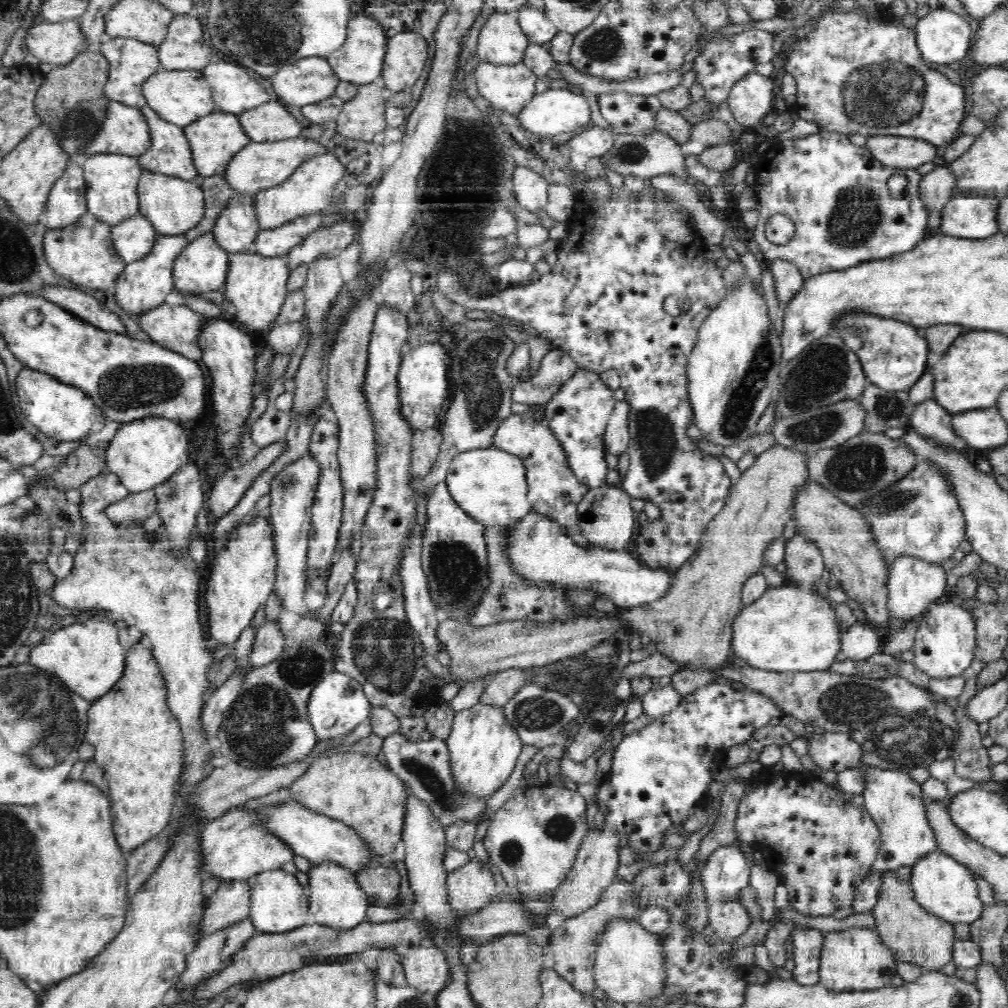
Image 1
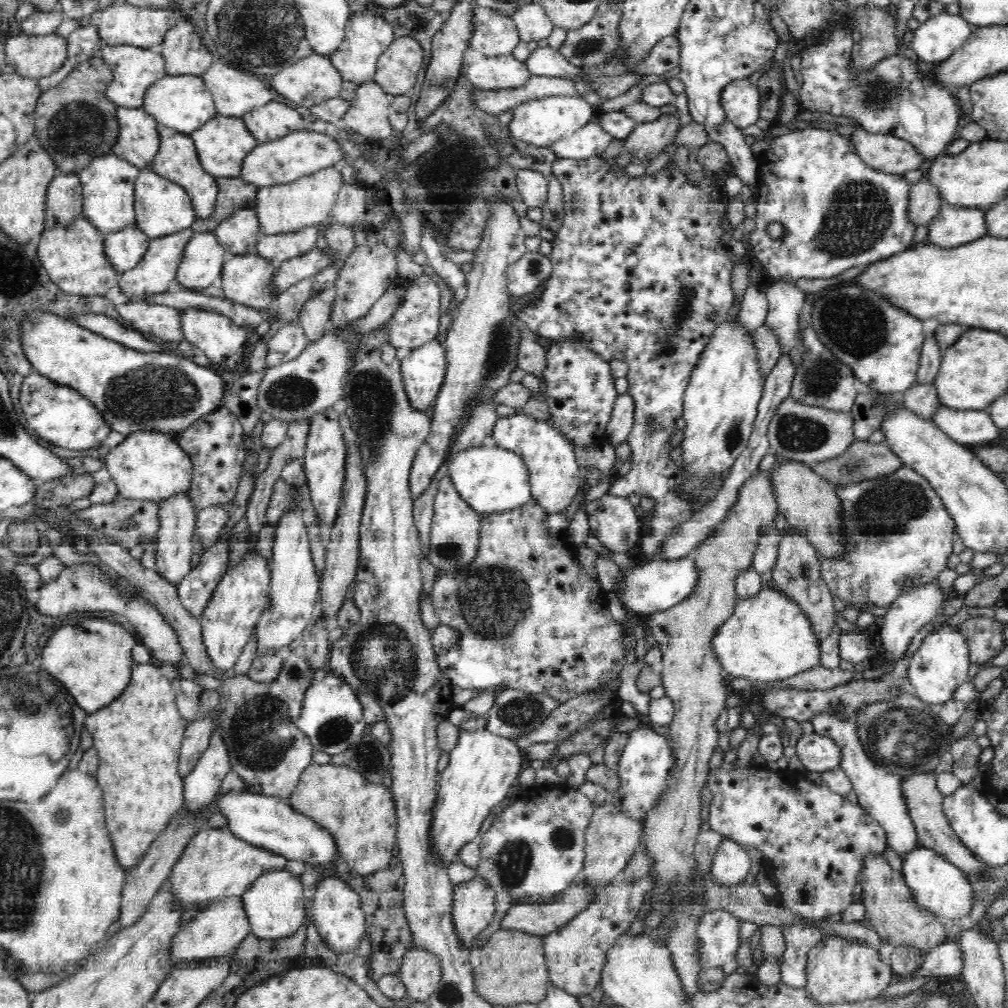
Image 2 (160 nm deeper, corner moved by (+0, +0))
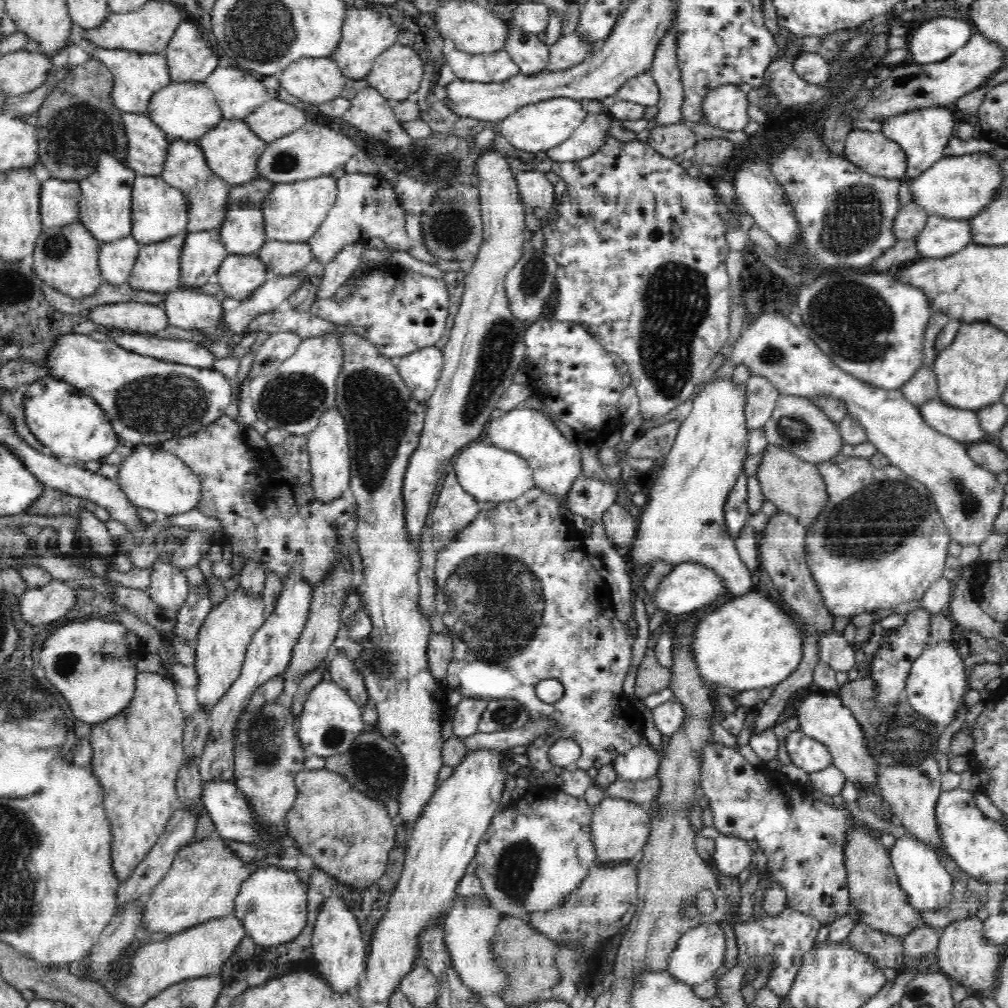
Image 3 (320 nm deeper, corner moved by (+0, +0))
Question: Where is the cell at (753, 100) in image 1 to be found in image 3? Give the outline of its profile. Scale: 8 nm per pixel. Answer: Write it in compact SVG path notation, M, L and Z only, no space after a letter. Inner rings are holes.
M726 83L714 89L704 100L705 114L710 126L730 132L744 130L749 122L749 100L736 83Z

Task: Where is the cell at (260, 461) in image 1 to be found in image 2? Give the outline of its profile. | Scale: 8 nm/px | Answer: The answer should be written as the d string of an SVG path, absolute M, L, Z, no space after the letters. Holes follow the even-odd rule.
M226 504L225 506L218 506L218 508L208 506L208 508L197 512L197 534L193 541L200 544L202 550L206 550L218 542L218 536L225 528L230 509L230 505Z

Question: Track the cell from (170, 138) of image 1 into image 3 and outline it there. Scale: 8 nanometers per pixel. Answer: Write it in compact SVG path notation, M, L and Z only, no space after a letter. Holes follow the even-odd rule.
M193 139L170 141L167 144L166 159L163 160L160 176L170 186L180 189L184 193L188 205L187 230L189 232L218 229L221 226L229 211L226 202L228 202L230 185L210 169L202 147L197 141Z

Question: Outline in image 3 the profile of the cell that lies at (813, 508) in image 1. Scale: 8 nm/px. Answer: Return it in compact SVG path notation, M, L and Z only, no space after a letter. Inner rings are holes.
M768 444L763 450L758 468L757 479L765 500L770 500L777 506L778 510L794 517L804 528L814 526L821 510L828 502L826 483L822 475L819 474L817 465L802 460L784 447Z

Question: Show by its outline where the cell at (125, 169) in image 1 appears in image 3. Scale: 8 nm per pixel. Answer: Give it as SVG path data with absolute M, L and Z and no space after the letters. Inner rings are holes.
M104 153L98 158L98 166L88 178L79 182L81 201L79 202L79 218L82 223L101 243L114 242L131 234L132 189L137 174L125 162L111 154Z

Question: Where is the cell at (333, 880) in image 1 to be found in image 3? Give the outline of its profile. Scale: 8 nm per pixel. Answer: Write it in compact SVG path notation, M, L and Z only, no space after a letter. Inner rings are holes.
M330 896L324 900L315 919L311 947L313 958L316 960L316 974L328 982L332 989L353 992L359 984L360 974L366 970L367 946L361 931L361 923L343 896Z

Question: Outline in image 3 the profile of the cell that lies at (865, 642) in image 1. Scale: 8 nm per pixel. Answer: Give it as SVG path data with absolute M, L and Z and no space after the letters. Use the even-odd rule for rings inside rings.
M828 631L817 638L819 662L827 664L834 672L847 672L854 674L856 663L854 652L850 643L846 641L843 633Z

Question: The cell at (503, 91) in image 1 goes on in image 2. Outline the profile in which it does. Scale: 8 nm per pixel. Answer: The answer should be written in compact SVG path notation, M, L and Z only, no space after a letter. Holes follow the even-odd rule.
M512 54L482 57L466 66L466 76L474 87L488 91L518 90L526 86L532 75L524 61Z

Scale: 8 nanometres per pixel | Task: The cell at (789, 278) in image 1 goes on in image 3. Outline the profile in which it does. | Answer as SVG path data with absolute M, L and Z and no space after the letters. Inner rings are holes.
M764 314L758 317L748 330L741 332L734 346L729 348L728 354L724 355L724 361L727 359L728 362L735 363L732 364L735 367L744 363L754 376L765 376L782 395L789 394L807 399L812 396L833 396L841 400L847 408L847 416L858 421L858 425L866 431L867 440L874 443L877 450L888 457L890 465L919 480L929 490L951 540L961 545L979 545L994 534L994 520L1000 514L1004 500L1004 485L996 481L995 473L986 470L986 467L978 466L969 457L968 449L964 448L961 442L930 427L922 417L919 407L908 401L900 389L878 388L844 372L822 353L805 332L796 330L796 326L780 314Z

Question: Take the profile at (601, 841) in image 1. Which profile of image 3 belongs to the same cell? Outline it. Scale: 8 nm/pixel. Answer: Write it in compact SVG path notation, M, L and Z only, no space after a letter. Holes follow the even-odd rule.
M604 798L593 808L591 818L591 838L594 842L598 865L615 865L630 861L648 843L651 814L647 806L640 806L622 798Z

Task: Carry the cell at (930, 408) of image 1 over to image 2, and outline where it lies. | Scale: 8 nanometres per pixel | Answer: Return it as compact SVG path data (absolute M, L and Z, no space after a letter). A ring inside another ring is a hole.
M916 382L901 394L901 398L906 408L931 422L938 407L942 406L933 383Z

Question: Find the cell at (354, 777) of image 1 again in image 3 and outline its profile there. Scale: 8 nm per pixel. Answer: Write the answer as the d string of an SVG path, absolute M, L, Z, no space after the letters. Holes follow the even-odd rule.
M323 768L323 770L312 771L303 770L297 775L296 780L298 794L292 809L288 812L288 815L286 815L285 818L285 827L287 828L286 837L291 841L291 849L300 849L302 854L306 854L306 856L312 858L316 868L323 870L326 874L329 874L329 876L334 878L338 883L345 885L347 888L350 886L356 890L366 890L366 888L370 888L370 886L377 882L385 873L388 864L388 854L390 854L390 850L395 848L397 830L396 822L388 817L387 809L384 808L380 802L370 800L370 796L366 796L363 792L354 789L353 784L350 784L349 780L346 779L345 776L338 774L338 772L328 771L326 768Z

